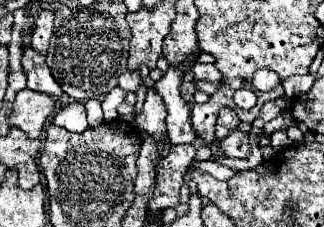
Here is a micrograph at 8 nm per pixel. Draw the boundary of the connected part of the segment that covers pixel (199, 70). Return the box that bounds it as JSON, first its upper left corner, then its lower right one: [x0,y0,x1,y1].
[192,62,222,82]

